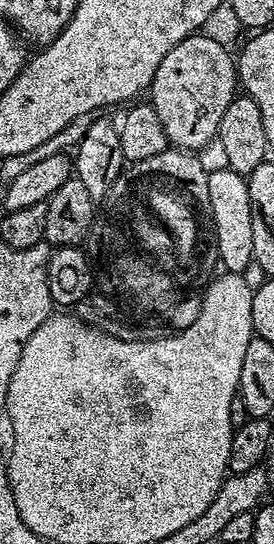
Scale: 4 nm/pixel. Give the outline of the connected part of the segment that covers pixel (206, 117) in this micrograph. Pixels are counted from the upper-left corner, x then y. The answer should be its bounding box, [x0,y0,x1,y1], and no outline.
[150,33,238,152]

